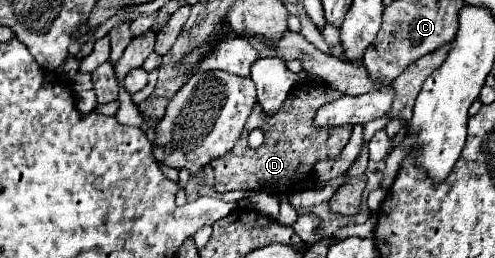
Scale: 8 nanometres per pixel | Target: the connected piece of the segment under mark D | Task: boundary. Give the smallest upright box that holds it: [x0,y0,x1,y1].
[211,81,353,195]

